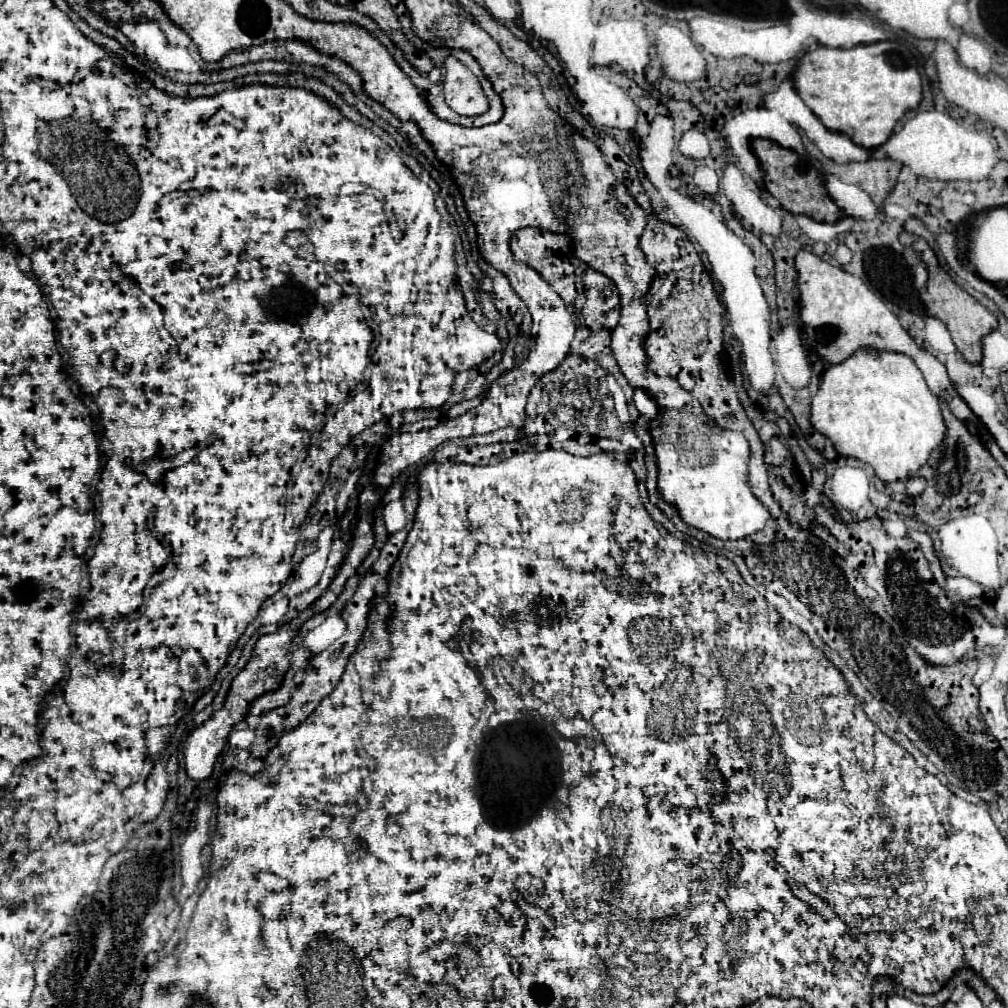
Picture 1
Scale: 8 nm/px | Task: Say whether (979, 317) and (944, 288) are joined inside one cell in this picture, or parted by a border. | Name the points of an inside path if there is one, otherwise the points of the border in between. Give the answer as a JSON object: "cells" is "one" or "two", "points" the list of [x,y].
{"cells":"one","points":[[959,308]]}

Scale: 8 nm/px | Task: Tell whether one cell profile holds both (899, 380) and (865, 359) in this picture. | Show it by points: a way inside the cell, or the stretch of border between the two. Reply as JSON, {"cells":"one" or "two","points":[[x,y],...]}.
{"cells":"one","points":[[881,373]]}

